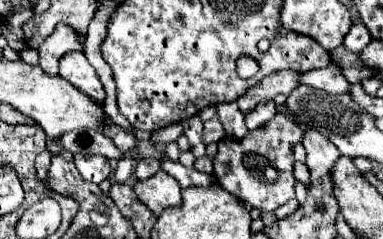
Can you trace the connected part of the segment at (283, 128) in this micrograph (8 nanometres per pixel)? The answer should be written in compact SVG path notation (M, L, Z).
M276 112L276 116L266 122L260 128L248 130L248 134L240 140L234 138L224 138L218 142L218 154L214 156L214 178L216 182L228 190L230 194L238 196L252 208L258 208L260 212L274 212L278 206L286 204L288 200L294 198L292 192L292 138L302 138L304 132L302 128L294 122L290 112Z

